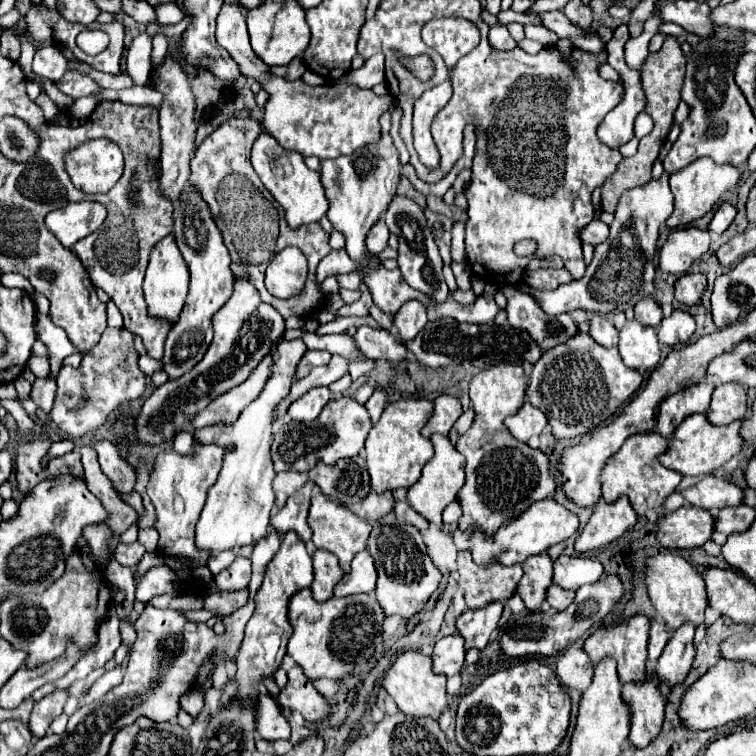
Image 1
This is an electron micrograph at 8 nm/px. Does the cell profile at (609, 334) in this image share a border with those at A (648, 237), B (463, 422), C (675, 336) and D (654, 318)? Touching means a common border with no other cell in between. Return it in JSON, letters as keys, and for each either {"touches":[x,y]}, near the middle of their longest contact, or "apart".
{"A":{"touches":[601,313]},"B":"apart","C":"apart","D":"apart"}

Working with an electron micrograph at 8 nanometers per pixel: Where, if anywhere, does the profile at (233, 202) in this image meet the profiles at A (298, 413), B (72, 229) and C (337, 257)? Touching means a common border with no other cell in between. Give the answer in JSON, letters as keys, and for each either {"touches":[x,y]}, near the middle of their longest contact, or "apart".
{"A":"apart","B":"apart","C":{"touches":[317,266]}}

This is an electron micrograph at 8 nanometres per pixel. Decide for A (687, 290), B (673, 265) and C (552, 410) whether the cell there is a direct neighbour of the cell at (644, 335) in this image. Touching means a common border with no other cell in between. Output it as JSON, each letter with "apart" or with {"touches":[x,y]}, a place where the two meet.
{"A":"apart","B":"apart","C":{"touches":[625,364]}}

